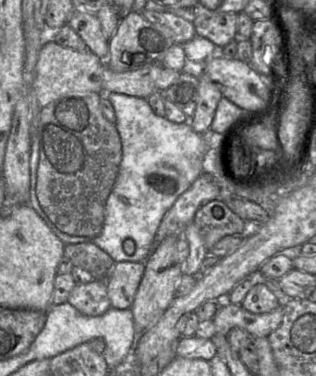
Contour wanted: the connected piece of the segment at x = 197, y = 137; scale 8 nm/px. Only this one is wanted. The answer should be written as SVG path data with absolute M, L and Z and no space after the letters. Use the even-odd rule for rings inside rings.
M104 93L107 95L107 98L111 102L111 104L114 107L115 115L116 115L116 128L119 132L121 143L122 143L122 161L118 173L118 177L116 180L116 183L113 187L113 190L111 194L109 195L107 202L105 204L105 217L104 217L104 223L103 223L103 229L102 232L95 238L89 238L89 237L83 237L83 236L72 236L67 233L64 233L60 231L48 218L46 213L43 211L42 207L39 204L37 195L36 195L36 182L37 182L37 167L39 162L39 140L37 136L36 128L33 128L32 123L32 136L31 136L31 148L30 148L30 200L29 205L37 212L37 214L43 219L43 221L46 223L46 225L53 231L53 233L65 244L78 244L78 243L88 243L92 242L95 245L97 245L99 248L104 250L112 259L115 261L115 263L120 262L143 262L148 259L150 254L152 253L152 245L155 239L156 232L162 222L162 219L164 218L165 214L169 211L169 209L173 206L175 201L185 192L187 191L191 185L197 180L197 178L203 173L203 159L207 152L207 142L204 140L203 136L201 134L196 133L193 128L190 125L190 122L185 123L173 123L166 119L165 117L160 117L156 115L151 108L150 104L148 103L147 99L136 97L136 96L130 96L122 93ZM126 239L132 239L135 242L135 251L133 254L128 255L125 253L123 248L123 242Z

